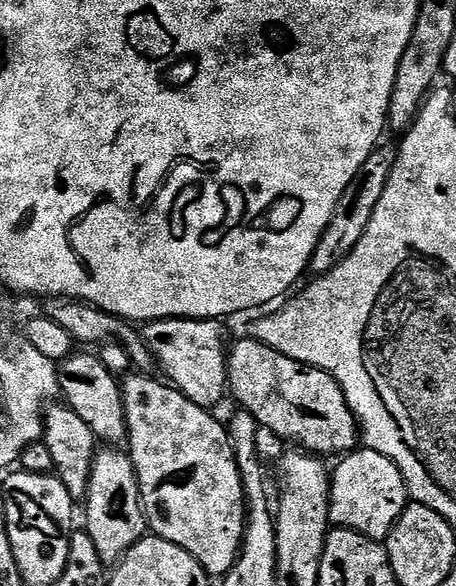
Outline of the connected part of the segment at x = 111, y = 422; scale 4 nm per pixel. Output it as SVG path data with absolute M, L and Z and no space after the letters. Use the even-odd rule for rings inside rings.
M73 351L67 358L59 362L60 393L68 408L73 409L90 427L90 431L100 443L120 443L127 438L128 424L126 411L120 394L121 382L95 357L92 351Z

